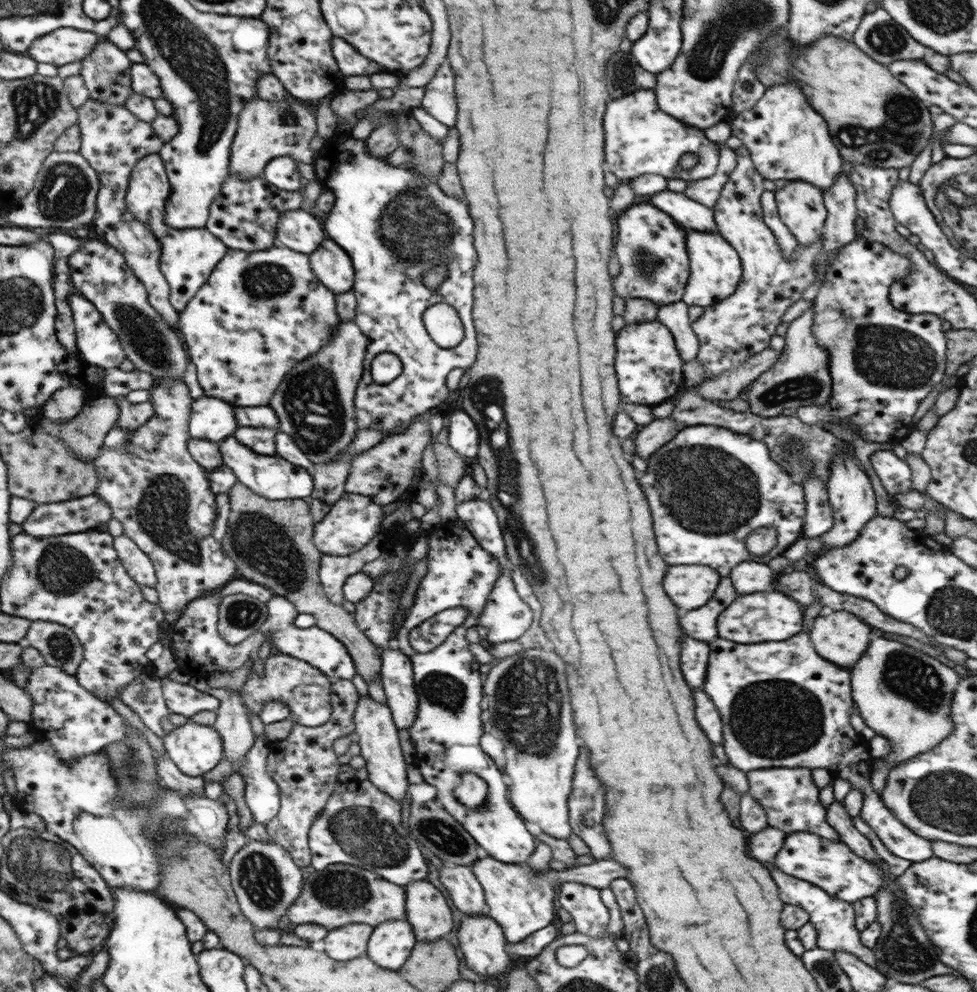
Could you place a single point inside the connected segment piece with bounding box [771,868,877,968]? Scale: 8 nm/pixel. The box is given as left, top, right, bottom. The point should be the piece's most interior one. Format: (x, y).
(834, 919)

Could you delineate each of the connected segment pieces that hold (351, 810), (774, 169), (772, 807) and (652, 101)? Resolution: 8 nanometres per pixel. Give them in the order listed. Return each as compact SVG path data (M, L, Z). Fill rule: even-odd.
M357 777L345 783L338 783L320 816L312 823L309 830L311 865L316 871L322 871L332 864L350 864L363 870L370 870L380 878L384 878L384 881L404 888L410 882L428 881L428 866L417 843L402 825L400 803L378 790L369 780L360 780Z
M786 82L786 86L771 86L750 110L736 115L729 123L731 134L742 140L743 146L750 151L757 173L766 180L809 182L824 192L842 173L844 160L832 140L827 122L824 122L820 114L816 114L816 110L810 108L806 96L800 92L800 86L796 82Z
M806 767L751 770L747 772L750 793L765 808L767 821L774 828L782 829L786 837L793 832L811 832L830 842L842 842L839 834L826 822L827 809L819 799L819 789Z
M642 89L622 98L608 100L606 114L604 114L604 132L606 164L608 164L610 172L615 174L618 179L629 180L644 174L658 174L668 181L680 178L686 181L697 181L710 178L719 165L719 144L708 140L705 131L700 130L699 127L684 124L681 120L676 120L673 116L660 110L653 89ZM687 152L697 154L698 163L694 168L684 170L680 167L680 158Z

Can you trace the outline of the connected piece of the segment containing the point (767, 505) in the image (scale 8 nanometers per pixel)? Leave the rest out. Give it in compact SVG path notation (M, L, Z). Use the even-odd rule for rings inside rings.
M700 425L684 427L682 431L676 434L674 439L656 450L656 452L652 454L652 458L648 458L647 469L644 472L644 476L640 478L640 488L644 490L644 496L648 498L648 504L650 504L650 512L652 512L652 518L654 518L654 532L656 532L656 542L658 542L660 554L662 554L662 558L664 558L670 566L676 566L676 564L704 564L704 566L712 566L714 570L718 571L720 576L730 576L730 570L732 570L738 562L748 561L767 564L769 560L782 555L787 548L790 548L798 539L804 536L803 526L806 515L806 504L803 486L796 483L777 462L774 462L774 460L770 458L768 447L766 447L764 443L758 442L748 437L748 435L736 434L718 426ZM720 500L722 500L724 506L728 506L730 510L720 510ZM763 526L774 527L777 530L777 543L776 546L770 550L770 552L764 554L764 556L754 556L754 554L746 550L745 540L750 532Z

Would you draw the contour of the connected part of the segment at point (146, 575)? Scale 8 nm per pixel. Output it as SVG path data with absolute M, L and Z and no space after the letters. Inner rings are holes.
M128 536L113 537L113 547L126 572L139 584L156 588L157 580L153 562Z

